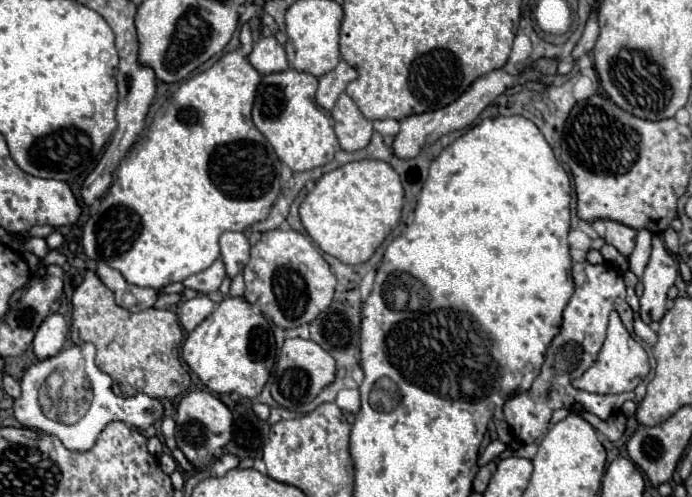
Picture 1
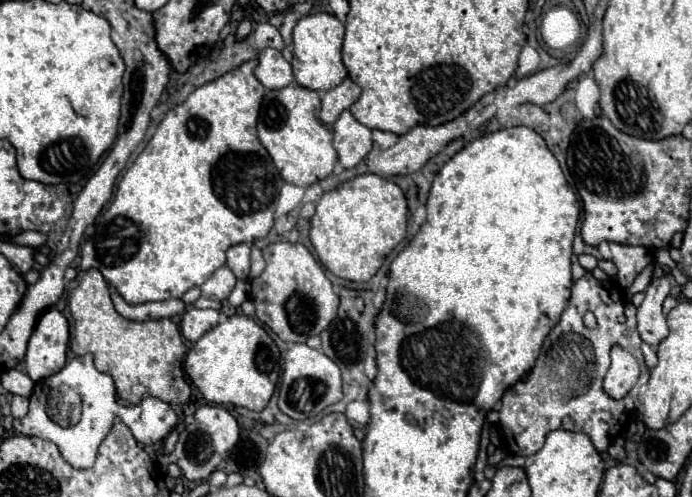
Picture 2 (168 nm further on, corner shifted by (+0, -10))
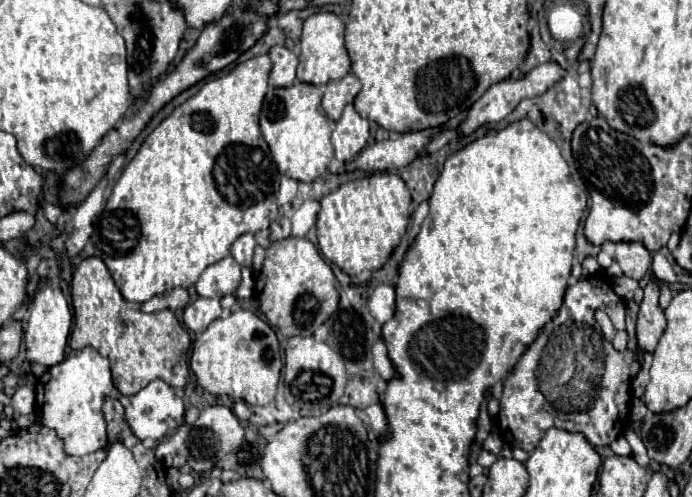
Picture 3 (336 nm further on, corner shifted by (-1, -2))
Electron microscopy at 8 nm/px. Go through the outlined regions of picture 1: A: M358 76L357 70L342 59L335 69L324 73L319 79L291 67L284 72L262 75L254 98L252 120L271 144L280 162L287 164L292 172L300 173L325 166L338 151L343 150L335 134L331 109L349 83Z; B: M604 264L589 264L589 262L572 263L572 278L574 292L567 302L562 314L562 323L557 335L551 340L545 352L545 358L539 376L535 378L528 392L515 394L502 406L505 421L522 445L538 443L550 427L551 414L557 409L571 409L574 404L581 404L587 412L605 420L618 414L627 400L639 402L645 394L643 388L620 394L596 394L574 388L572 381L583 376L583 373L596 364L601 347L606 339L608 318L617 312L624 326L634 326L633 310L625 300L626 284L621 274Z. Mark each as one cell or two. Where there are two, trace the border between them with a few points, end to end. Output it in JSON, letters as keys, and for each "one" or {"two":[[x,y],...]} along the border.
{"A":{"two":[[318,79],[314,99],[320,107],[330,110]]},"B":"one"}

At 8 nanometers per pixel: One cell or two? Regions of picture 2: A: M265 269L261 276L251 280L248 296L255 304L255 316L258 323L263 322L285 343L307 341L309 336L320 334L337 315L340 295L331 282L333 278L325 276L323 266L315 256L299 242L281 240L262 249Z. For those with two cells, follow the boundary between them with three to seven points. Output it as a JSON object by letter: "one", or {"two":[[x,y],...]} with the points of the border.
{"A":"one"}

